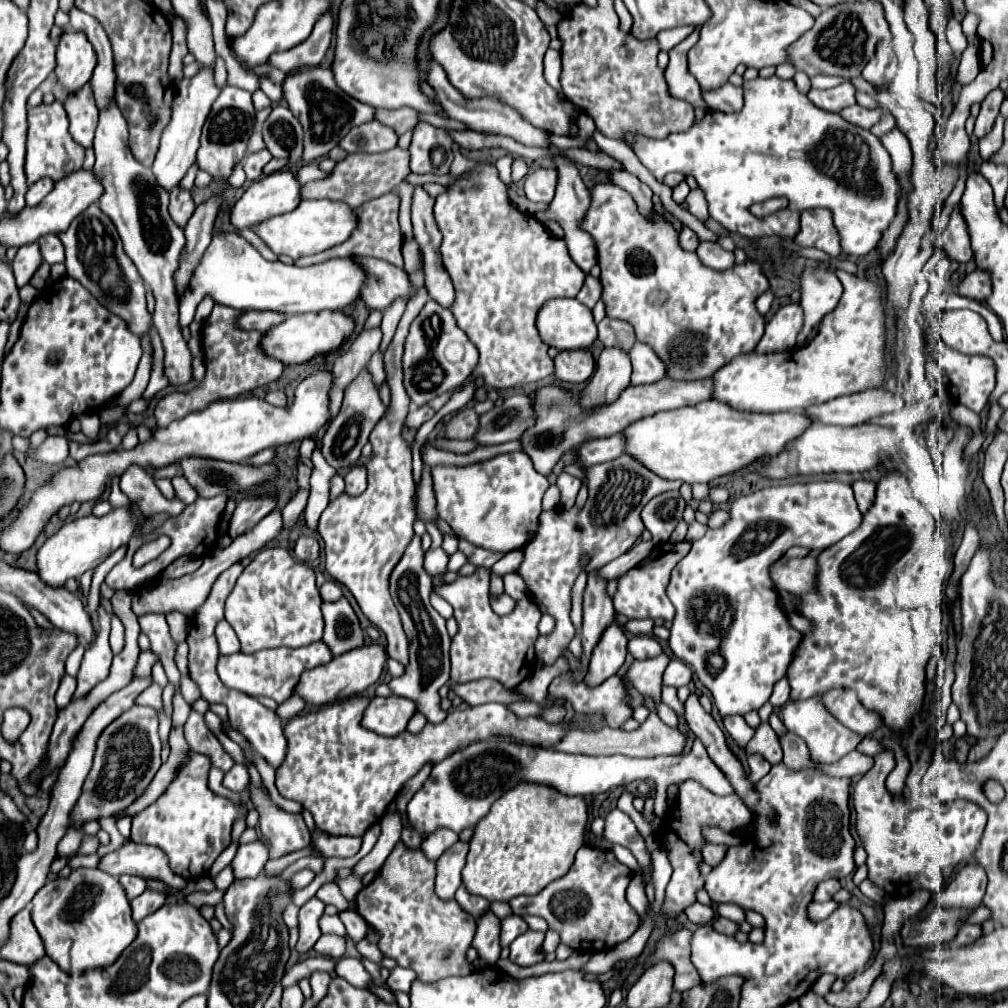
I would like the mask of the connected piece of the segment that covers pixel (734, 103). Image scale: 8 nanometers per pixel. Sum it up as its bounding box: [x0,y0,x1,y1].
[701,83,743,113]

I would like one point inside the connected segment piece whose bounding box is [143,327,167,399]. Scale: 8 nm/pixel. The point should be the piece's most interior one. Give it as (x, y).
(158, 382)

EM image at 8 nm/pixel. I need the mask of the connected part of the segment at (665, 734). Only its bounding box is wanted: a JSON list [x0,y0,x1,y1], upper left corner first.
[549,713,687,757]

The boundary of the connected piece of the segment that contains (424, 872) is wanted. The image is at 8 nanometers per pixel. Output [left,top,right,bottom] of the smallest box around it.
[355,841,475,983]

